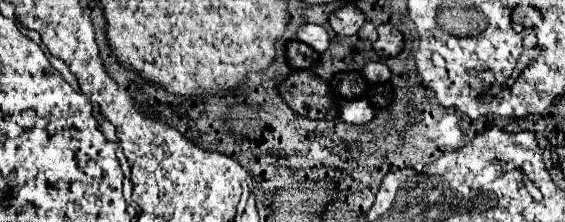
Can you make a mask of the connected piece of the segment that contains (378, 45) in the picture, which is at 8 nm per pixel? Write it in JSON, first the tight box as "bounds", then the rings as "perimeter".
{"bounds":[372,24,402,56],"perimeter":[[[380,24],[378,40],[372,44],[372,48],[378,56],[398,56],[402,50],[402,34],[390,24]]]}

